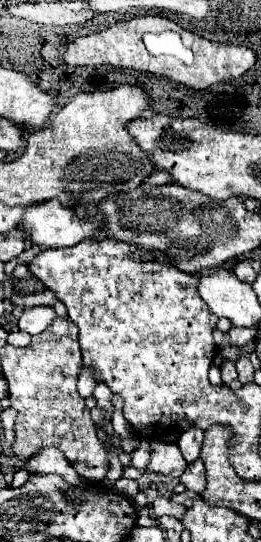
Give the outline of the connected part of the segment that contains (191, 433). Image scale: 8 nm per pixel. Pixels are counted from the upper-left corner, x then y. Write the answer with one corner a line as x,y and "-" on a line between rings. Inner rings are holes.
189,426
177,440
177,446
183,454
183,458
187,462
195,462
201,454
201,446
203,446
203,436
205,432
199,426

